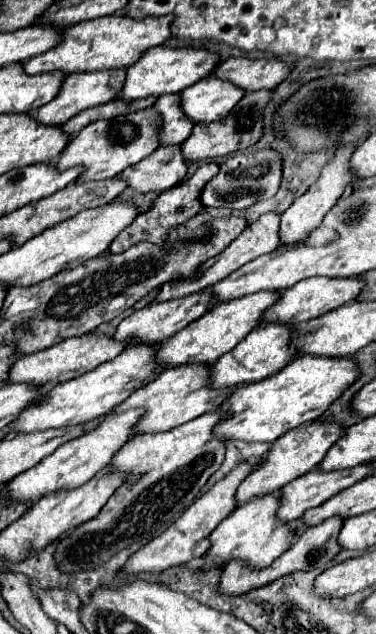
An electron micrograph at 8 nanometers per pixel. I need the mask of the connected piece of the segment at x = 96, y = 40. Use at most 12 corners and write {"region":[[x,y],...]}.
{"region":[[104,16],[24,62],[30,74],[128,68],[174,16]]}

